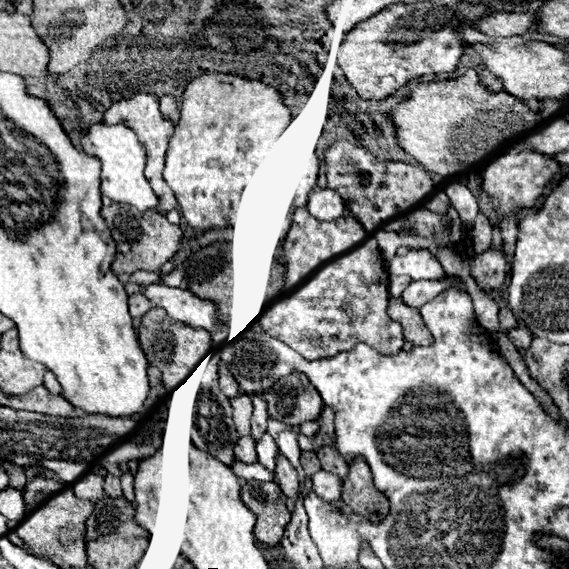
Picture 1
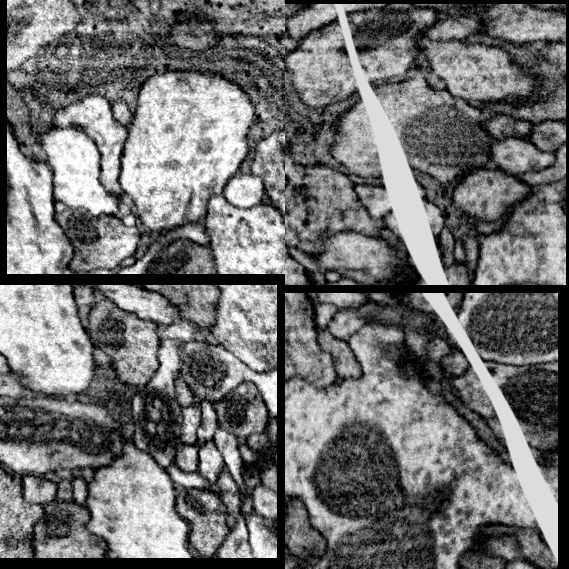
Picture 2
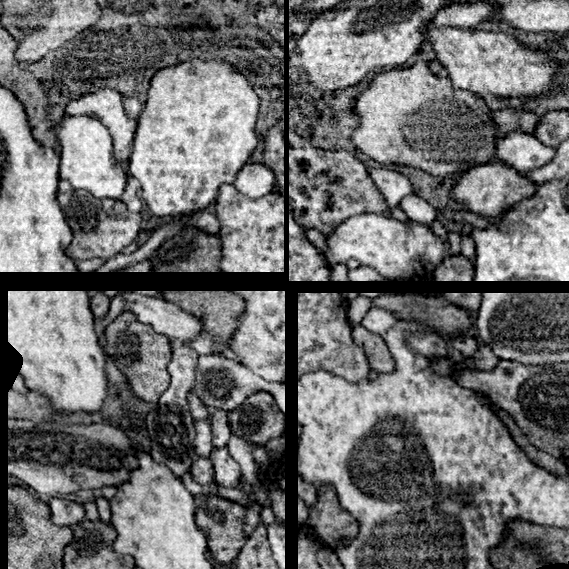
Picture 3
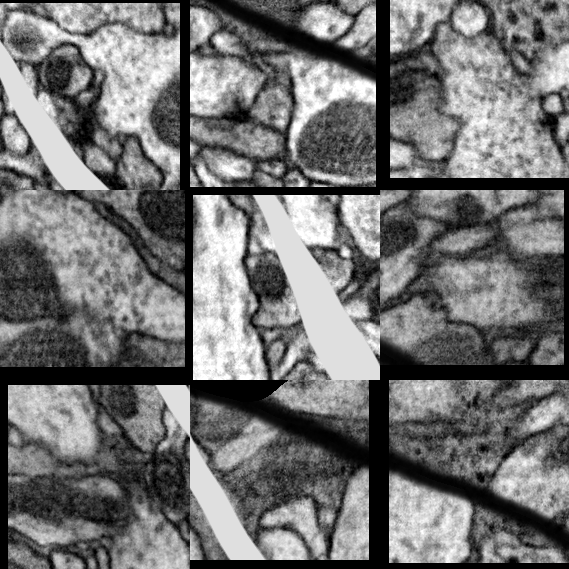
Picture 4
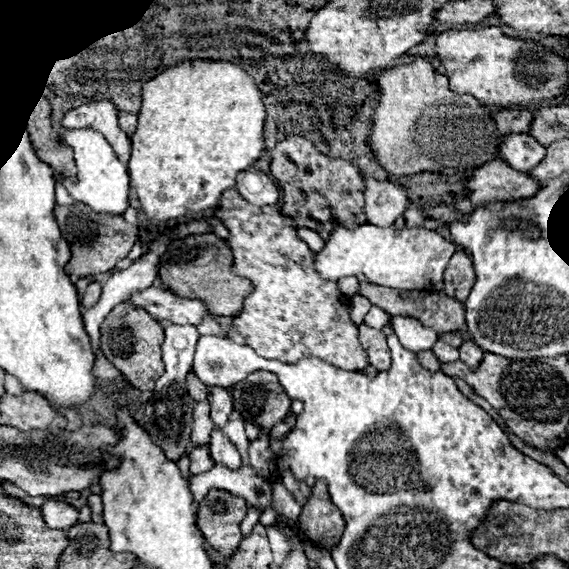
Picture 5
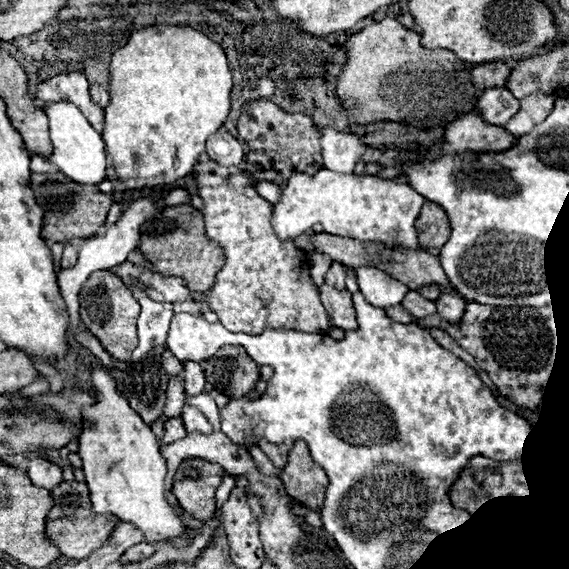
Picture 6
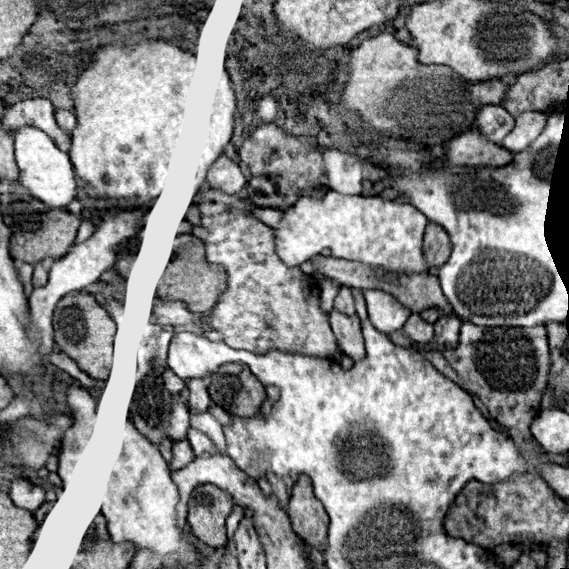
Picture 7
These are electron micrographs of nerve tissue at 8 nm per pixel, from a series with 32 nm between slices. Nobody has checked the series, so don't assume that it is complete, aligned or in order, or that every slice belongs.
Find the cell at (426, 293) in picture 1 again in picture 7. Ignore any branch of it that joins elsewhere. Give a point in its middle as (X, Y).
(344, 304)

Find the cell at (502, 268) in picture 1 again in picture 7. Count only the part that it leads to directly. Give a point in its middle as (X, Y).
(437, 246)

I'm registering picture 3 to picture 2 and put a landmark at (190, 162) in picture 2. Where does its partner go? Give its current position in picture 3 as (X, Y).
(201, 152)

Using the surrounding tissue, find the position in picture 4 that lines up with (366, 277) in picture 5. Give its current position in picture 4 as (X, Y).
(568, 94)

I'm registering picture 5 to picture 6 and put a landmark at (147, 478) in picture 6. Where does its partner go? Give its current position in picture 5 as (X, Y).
(171, 513)

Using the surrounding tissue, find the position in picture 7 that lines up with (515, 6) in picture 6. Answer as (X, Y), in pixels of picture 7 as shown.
(508, 23)

